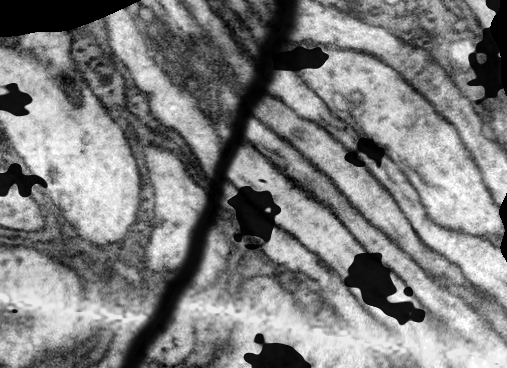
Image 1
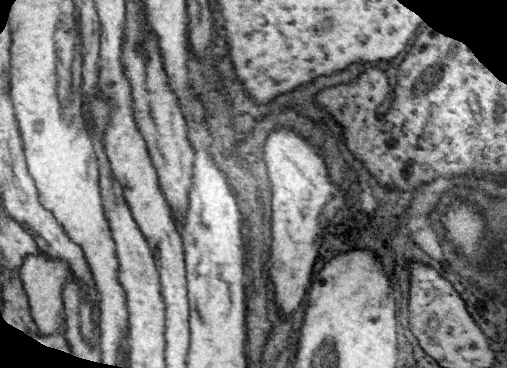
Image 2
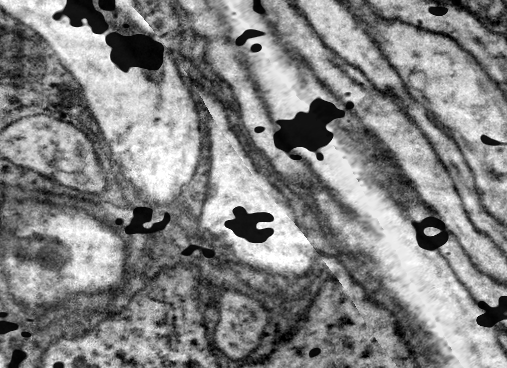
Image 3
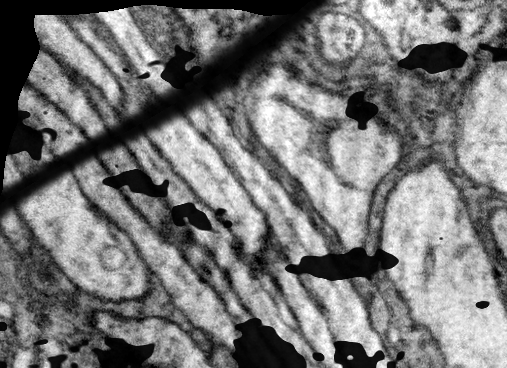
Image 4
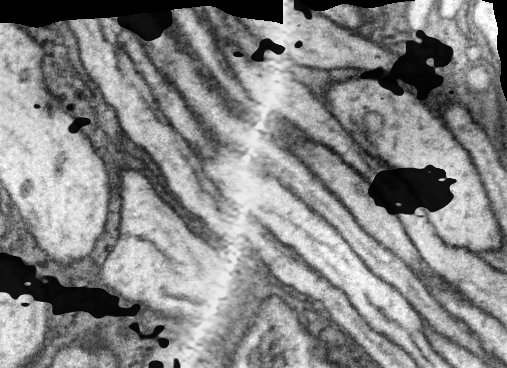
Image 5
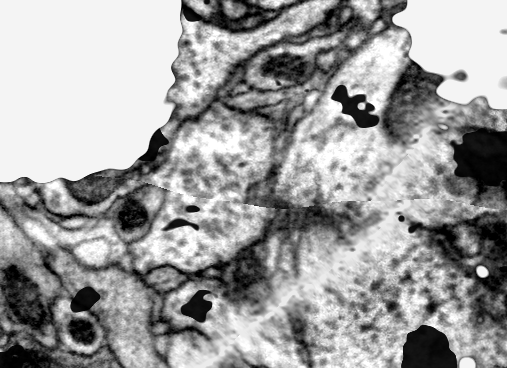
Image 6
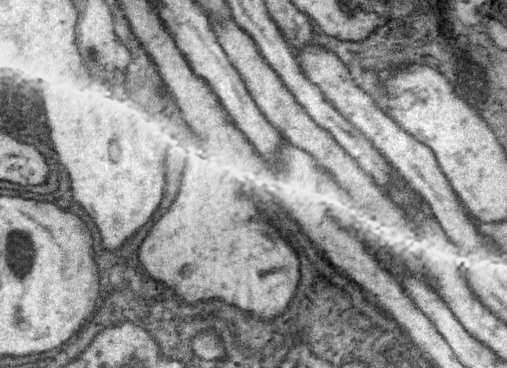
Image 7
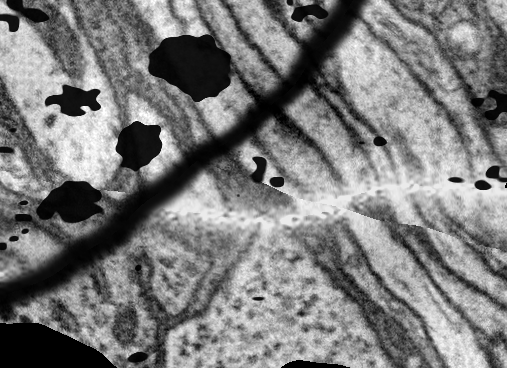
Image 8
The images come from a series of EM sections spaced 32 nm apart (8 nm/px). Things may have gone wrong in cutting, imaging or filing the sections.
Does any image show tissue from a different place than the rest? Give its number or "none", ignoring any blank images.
6

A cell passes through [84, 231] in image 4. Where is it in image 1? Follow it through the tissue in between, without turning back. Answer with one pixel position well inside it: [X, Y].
[398, 121]

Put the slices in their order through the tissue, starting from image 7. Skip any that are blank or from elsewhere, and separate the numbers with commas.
7, 4, 5, 1, 3, 8, 2

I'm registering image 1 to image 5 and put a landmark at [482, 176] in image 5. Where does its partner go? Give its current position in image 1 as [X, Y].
[470, 152]

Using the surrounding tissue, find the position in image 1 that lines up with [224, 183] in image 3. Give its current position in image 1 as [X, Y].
[171, 209]

